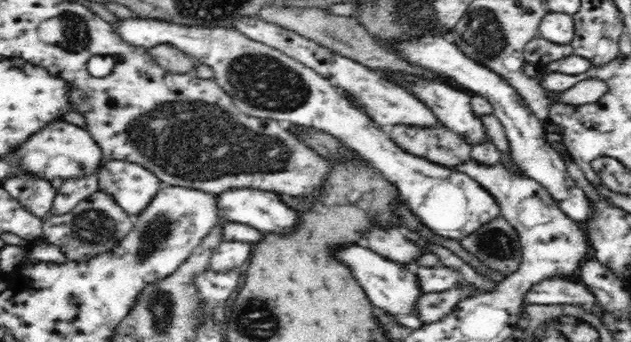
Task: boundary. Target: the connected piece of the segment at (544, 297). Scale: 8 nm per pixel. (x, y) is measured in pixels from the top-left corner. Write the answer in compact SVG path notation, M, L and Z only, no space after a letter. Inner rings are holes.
M552 278L533 285L525 297L526 304L573 305L591 307L598 302L585 284Z

